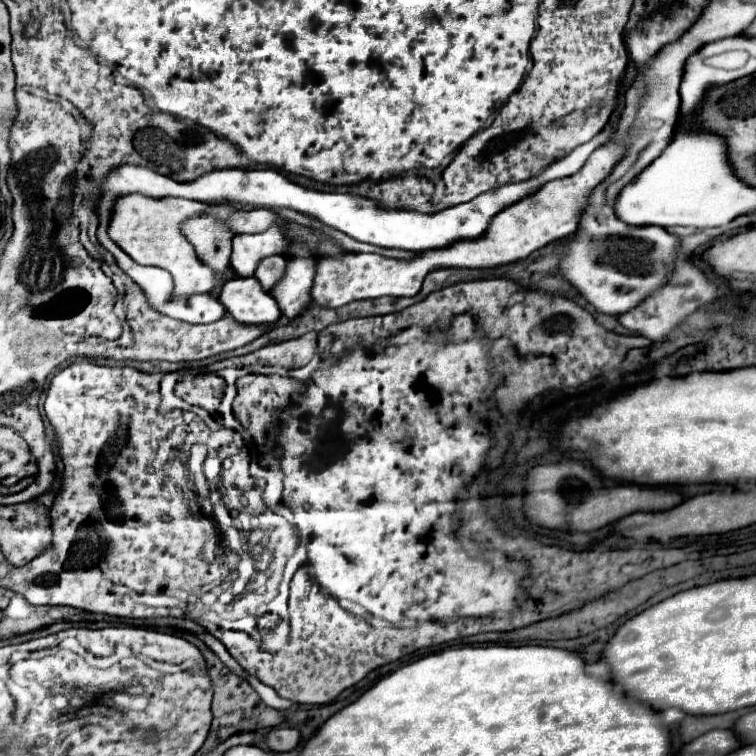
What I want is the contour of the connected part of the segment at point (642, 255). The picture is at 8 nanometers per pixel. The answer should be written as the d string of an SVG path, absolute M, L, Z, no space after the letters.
M619 180L619 182L611 184L603 196L601 196L601 188L597 188L593 192L591 204L587 206L587 212L581 216L577 236L565 244L567 250L561 258L563 278L567 282L571 282L579 290L579 294L585 296L585 300L589 304L595 306L597 312L615 314L615 316L633 310L647 296L651 296L655 290L663 288L669 282L671 272L677 262L677 256L679 256L679 248L681 248L679 236L667 232L661 226L631 226L631 224L619 220L619 216L615 214L615 200L623 188L625 188L625 184Z

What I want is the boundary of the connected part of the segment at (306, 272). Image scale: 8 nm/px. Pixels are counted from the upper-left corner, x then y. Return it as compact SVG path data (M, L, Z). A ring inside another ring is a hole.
M305 258L287 260L281 280L269 290L275 298L281 316L295 318L299 316L311 300L311 286L317 274L317 266L307 266Z

